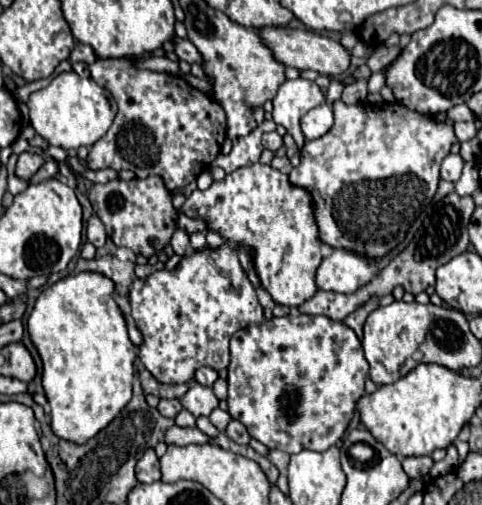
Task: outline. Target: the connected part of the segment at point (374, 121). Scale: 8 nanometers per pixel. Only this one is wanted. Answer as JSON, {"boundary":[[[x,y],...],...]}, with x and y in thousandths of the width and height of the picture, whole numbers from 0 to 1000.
{"boundary":[[[703,196],[691,204],[691,224],[691,255],[662,275],[633,279],[620,315],[624,323],[604,335],[600,358],[645,386],[666,481],[737,493],[774,513],[790,513],[836,477],[865,418],[894,402],[911,362],[911,327],[932,307],[936,287],[948,283],[948,271],[936,244],[915,244],[890,228],[861,224],[824,200],[795,208],[716,208]]]}

